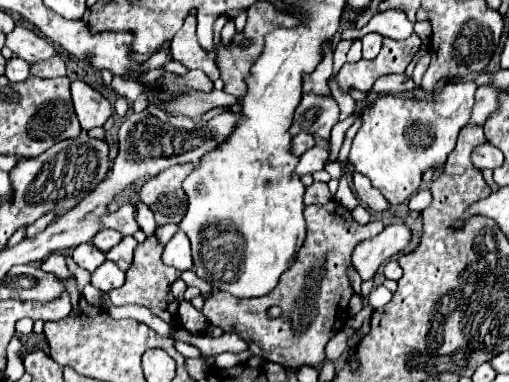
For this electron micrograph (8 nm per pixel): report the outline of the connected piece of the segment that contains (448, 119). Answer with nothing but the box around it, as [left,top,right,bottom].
[348,81,474,205]

